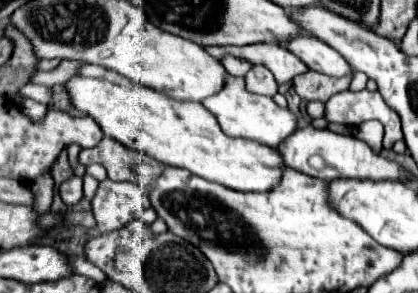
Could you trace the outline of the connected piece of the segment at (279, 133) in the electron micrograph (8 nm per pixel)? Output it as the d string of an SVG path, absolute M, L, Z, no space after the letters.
M226 74L226 82L224 82L222 90L218 94L206 98L202 104L206 110L210 110L216 116L216 120L220 122L220 126L226 134L250 138L250 140L262 142L270 148L276 148L278 142L282 142L286 136L290 136L296 130L296 116L288 108L276 106L274 100L268 96L258 96L258 94L248 92L244 78L240 78L240 76Z

